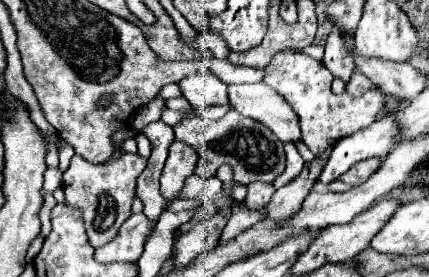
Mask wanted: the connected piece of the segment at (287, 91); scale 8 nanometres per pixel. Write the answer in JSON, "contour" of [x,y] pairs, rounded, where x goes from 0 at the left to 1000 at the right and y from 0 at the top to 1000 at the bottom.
{"contour":[[[676,173],[653,181],[634,209],[634,224],[615,245],[615,260],[620,267],[615,267],[611,296],[620,310],[639,318],[648,339],[657,339],[667,354],[667,368],[676,368],[690,419],[699,426],[704,505],[737,556],[737,570],[746,570],[760,542],[769,542],[769,527],[779,527],[807,484],[834,477],[900,412],[900,354],[881,325],[876,332],[858,325],[834,354],[825,354],[807,332],[779,339],[769,325],[774,274],[760,253],[760,238],[751,224],[713,202],[709,188],[690,188]]]}

